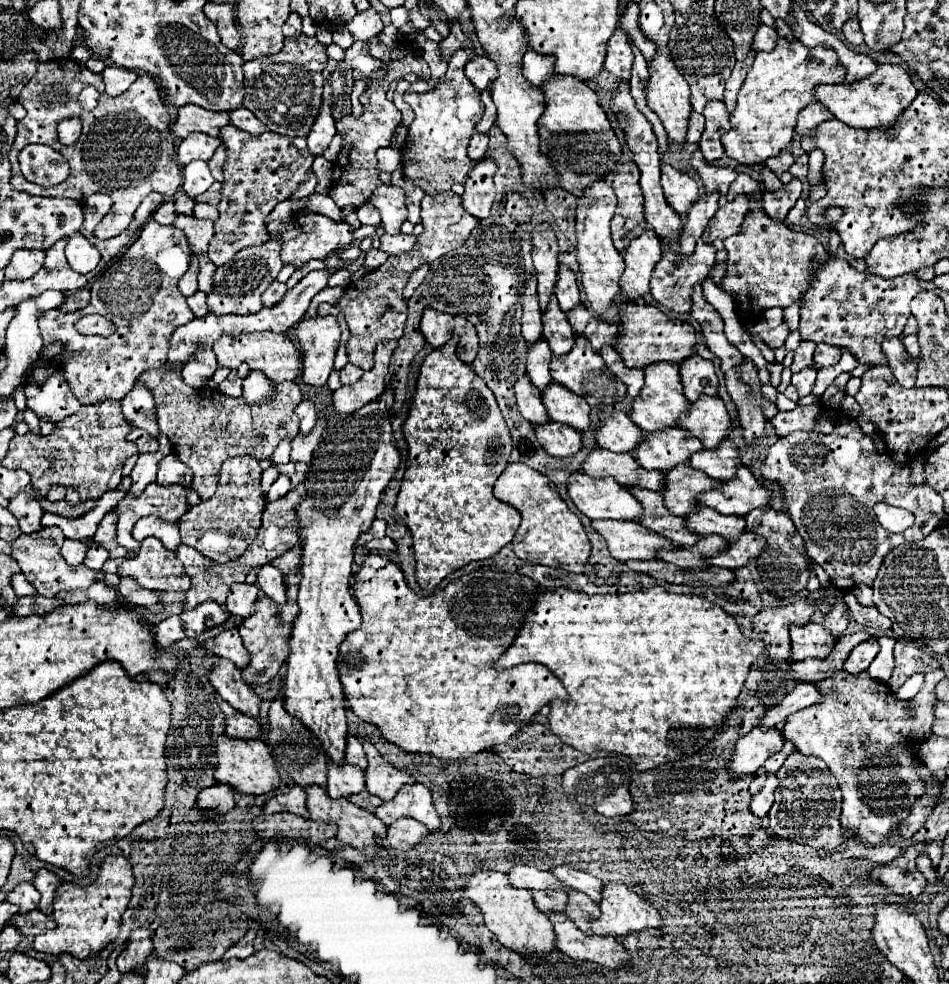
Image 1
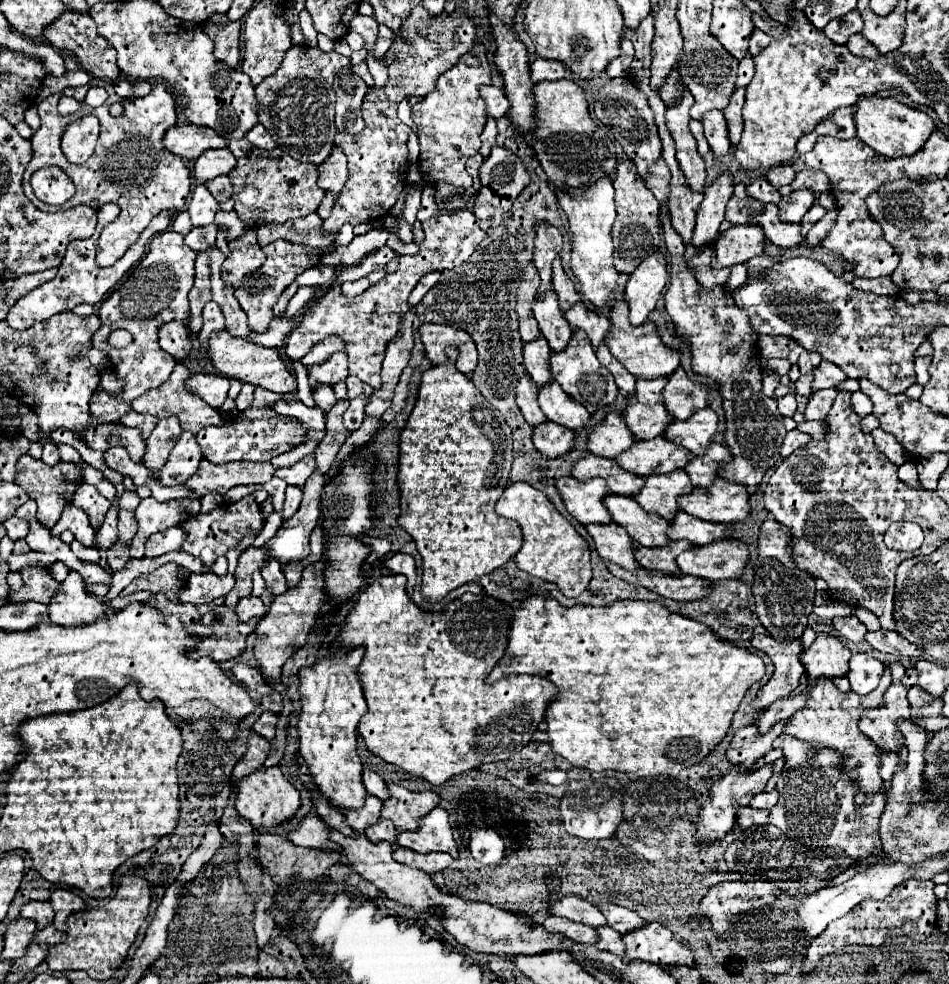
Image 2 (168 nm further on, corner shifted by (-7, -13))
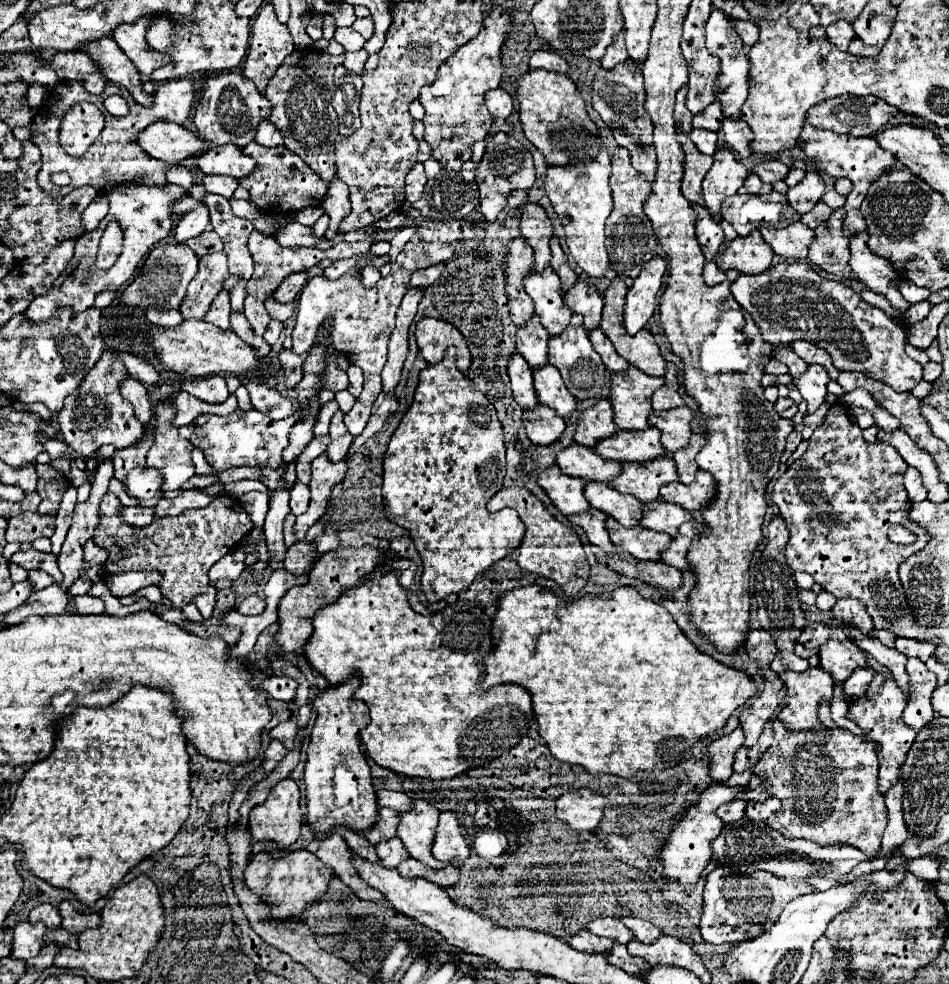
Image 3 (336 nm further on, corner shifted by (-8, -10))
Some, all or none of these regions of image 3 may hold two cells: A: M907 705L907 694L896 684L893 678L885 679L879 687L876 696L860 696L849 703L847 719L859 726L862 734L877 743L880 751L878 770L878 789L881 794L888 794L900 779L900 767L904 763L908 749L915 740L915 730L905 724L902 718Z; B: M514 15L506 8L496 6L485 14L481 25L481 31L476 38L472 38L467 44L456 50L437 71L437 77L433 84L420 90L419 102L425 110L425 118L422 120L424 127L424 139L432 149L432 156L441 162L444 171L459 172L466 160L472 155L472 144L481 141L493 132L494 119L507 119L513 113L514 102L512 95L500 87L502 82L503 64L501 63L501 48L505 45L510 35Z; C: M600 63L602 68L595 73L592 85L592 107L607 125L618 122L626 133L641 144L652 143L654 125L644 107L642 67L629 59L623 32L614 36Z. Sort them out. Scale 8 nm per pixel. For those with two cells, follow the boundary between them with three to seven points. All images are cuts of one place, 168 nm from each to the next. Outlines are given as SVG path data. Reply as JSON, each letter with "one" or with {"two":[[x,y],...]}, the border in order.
{"A":"one","B":{"two":[[500,87],[488,90],[484,95],[486,108],[494,118]]},"C":{"two":[[628,59],[624,59],[609,69],[602,68]]}}

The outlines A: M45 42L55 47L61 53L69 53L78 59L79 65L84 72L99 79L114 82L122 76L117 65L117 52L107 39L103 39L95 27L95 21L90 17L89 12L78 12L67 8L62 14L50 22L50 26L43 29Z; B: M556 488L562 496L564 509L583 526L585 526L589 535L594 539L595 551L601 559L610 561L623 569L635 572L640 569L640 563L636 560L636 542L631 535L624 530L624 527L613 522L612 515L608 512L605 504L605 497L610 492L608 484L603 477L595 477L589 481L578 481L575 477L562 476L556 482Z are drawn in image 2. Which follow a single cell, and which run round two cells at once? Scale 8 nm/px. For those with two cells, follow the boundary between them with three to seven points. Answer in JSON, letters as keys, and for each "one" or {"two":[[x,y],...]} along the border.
{"A":"one","B":{"two":[[612,522],[610,521],[605,524],[592,522],[585,526]]}}

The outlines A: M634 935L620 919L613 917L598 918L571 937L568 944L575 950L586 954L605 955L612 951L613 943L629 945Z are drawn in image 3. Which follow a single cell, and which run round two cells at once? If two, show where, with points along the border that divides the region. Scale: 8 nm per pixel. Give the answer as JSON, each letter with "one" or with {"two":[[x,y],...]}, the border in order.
{"A":{"two":[[588,928],[593,933],[610,938],[614,942]]}}

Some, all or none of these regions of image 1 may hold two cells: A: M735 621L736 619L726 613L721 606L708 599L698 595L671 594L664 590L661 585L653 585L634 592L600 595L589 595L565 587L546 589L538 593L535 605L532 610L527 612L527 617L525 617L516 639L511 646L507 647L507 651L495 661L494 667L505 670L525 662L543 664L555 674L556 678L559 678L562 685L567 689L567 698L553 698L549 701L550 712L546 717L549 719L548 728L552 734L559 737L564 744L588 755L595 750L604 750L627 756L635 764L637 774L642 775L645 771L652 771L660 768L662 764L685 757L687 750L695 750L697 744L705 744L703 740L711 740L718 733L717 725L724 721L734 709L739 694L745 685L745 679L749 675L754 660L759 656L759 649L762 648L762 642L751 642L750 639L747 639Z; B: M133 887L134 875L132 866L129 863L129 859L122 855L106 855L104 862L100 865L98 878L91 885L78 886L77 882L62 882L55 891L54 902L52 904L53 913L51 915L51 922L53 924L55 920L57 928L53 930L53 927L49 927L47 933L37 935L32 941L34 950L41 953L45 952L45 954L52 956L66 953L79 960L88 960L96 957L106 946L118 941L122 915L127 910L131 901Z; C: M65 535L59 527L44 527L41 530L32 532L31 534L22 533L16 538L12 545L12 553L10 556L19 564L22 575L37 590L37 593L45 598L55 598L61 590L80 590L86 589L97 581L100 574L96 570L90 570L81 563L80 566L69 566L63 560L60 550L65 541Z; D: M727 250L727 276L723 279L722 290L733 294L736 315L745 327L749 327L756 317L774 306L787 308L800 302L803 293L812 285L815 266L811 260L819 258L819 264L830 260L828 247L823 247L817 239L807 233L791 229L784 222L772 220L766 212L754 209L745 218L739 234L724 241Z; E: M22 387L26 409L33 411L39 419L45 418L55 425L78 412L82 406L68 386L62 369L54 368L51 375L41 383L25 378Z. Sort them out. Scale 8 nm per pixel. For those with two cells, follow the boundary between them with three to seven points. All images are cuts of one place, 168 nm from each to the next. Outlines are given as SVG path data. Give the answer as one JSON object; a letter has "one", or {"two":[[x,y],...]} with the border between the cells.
{"A":"one","B":"one","C":"one","D":"one","E":"one"}

